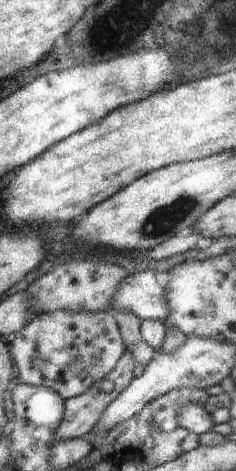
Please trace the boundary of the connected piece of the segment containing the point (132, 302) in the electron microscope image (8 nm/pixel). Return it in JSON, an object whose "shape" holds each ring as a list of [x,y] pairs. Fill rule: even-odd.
{"shape":[[[146,270],[121,279],[110,308],[130,312],[143,320],[164,321],[169,312],[165,289],[156,281],[155,272]]]}

